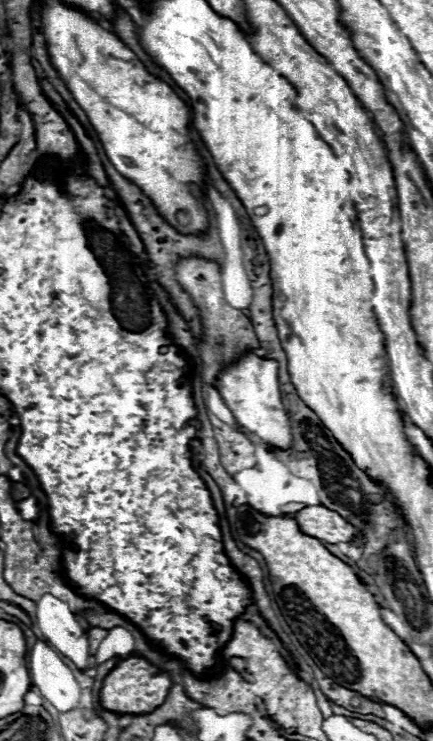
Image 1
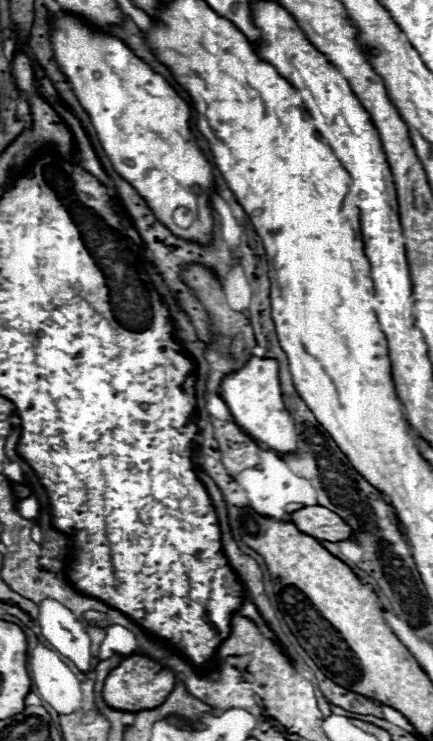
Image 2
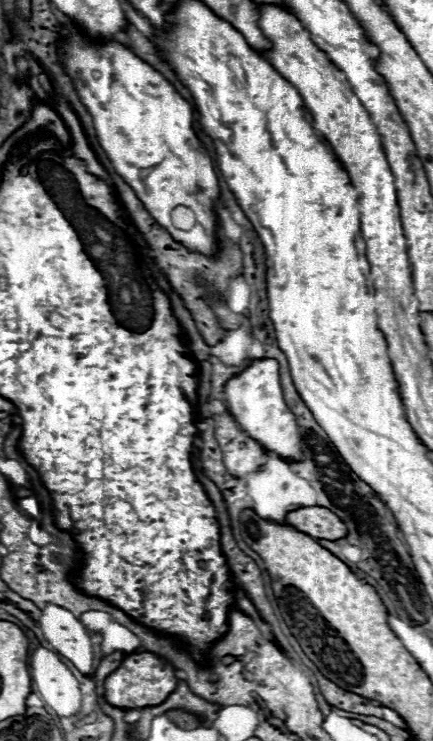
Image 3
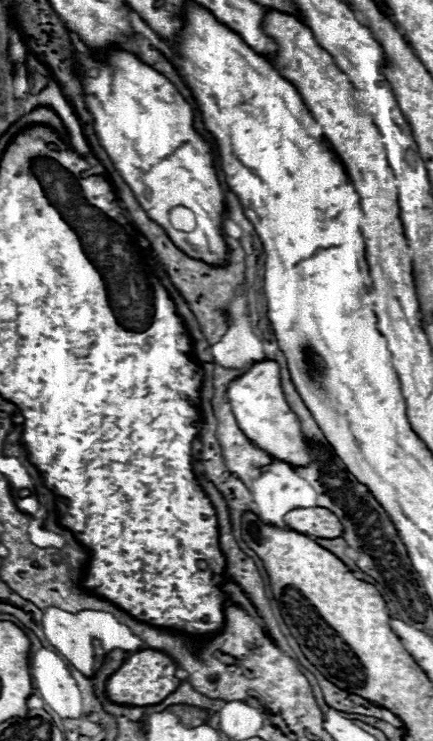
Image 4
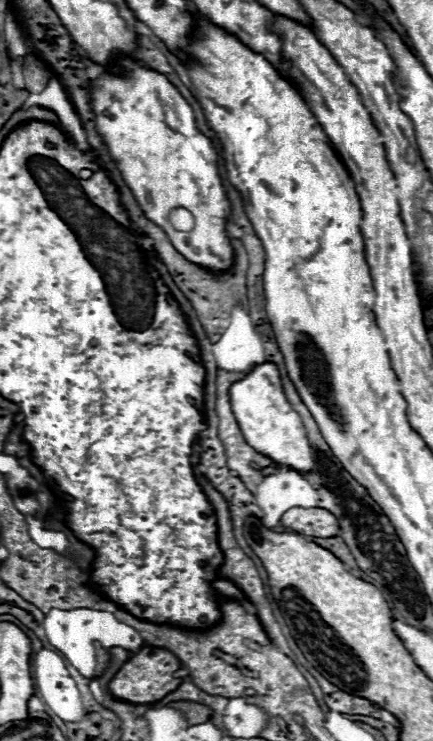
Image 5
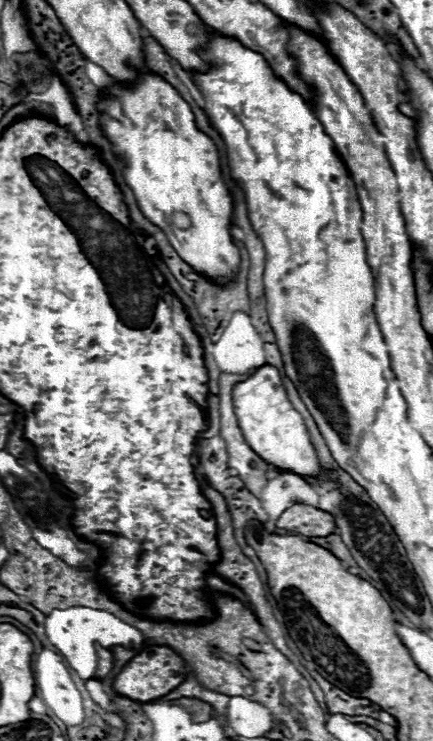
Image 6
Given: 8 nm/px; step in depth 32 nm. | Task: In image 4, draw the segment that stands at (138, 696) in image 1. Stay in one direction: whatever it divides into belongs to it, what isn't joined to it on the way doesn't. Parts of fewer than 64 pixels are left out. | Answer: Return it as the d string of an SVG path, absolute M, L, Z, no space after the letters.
M144 648L136 654L132 654L130 658L126 658L124 664L110 676L110 680L106 682L106 694L110 700L114 700L118 704L128 704L128 706L158 704L170 692L174 692L178 688L178 684L182 682L180 678L174 676L176 670L178 670L178 666L168 654Z

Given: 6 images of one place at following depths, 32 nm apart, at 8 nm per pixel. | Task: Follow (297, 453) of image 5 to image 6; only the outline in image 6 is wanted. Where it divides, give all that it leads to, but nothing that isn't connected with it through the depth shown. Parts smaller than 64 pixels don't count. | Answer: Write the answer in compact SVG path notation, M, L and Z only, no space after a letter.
M262 366L244 382L238 382L232 388L232 402L246 442L270 468L298 474L304 480L320 476L320 460L310 442L310 434L302 416L292 408L286 388L274 366Z

